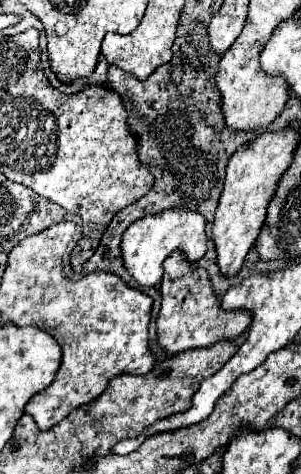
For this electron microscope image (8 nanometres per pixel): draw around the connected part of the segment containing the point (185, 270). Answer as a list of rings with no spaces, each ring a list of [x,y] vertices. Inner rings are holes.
[[[172,253],[164,261],[164,277],[160,283],[160,293],[162,293],[162,307],[156,319],[158,341],[172,355],[196,347],[210,347],[218,339],[236,339],[246,331],[246,325],[250,325],[250,313],[236,313],[234,309],[224,311],[218,305],[218,295],[212,289],[206,269],[198,267],[192,261],[186,261],[182,253]]]

